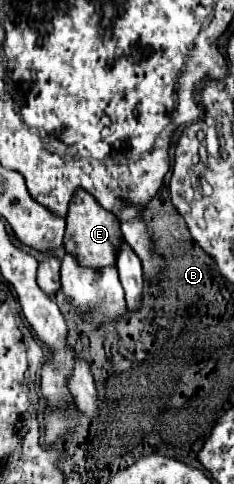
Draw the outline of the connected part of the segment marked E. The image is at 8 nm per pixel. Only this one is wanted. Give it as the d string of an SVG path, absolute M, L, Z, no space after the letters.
M78 190L74 194L74 200L68 210L66 218L66 236L64 236L64 248L68 254L74 254L82 266L96 266L98 270L102 266L114 266L118 258L118 246L122 246L122 234L120 234L120 222L116 220L114 214L106 212L104 208L94 202L94 198Z

